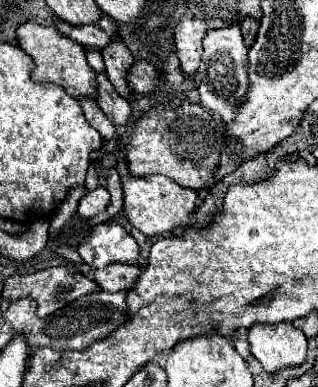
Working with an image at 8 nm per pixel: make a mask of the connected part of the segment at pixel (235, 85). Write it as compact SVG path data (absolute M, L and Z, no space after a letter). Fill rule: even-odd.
M229 26L221 30L207 30L203 38L203 56L199 74L199 96L205 108L211 108L221 116L223 122L231 122L235 118L235 110L239 100L247 94L247 46L243 44L243 36L239 26Z

